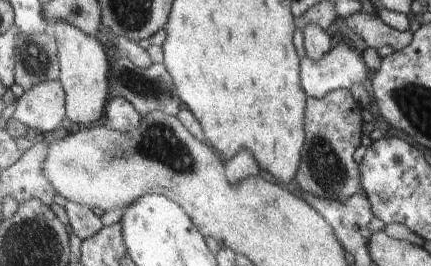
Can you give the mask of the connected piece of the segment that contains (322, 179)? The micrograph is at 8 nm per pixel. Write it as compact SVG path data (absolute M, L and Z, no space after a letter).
M350 90L329 91L322 99L308 97L305 101L305 140L300 152L300 163L296 170L296 181L302 190L324 199L344 201L356 192L363 193L360 183L359 165L354 161L354 151L360 146L362 139L362 110L360 102L352 98Z

